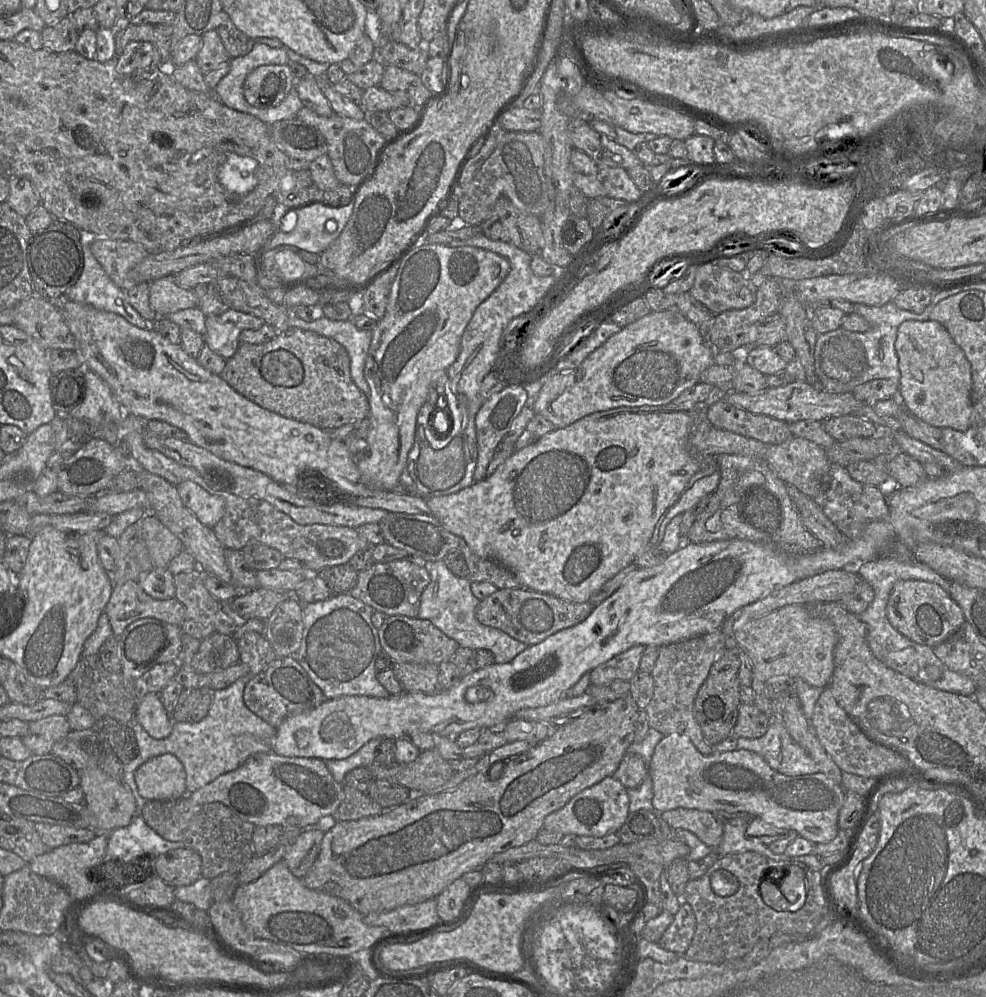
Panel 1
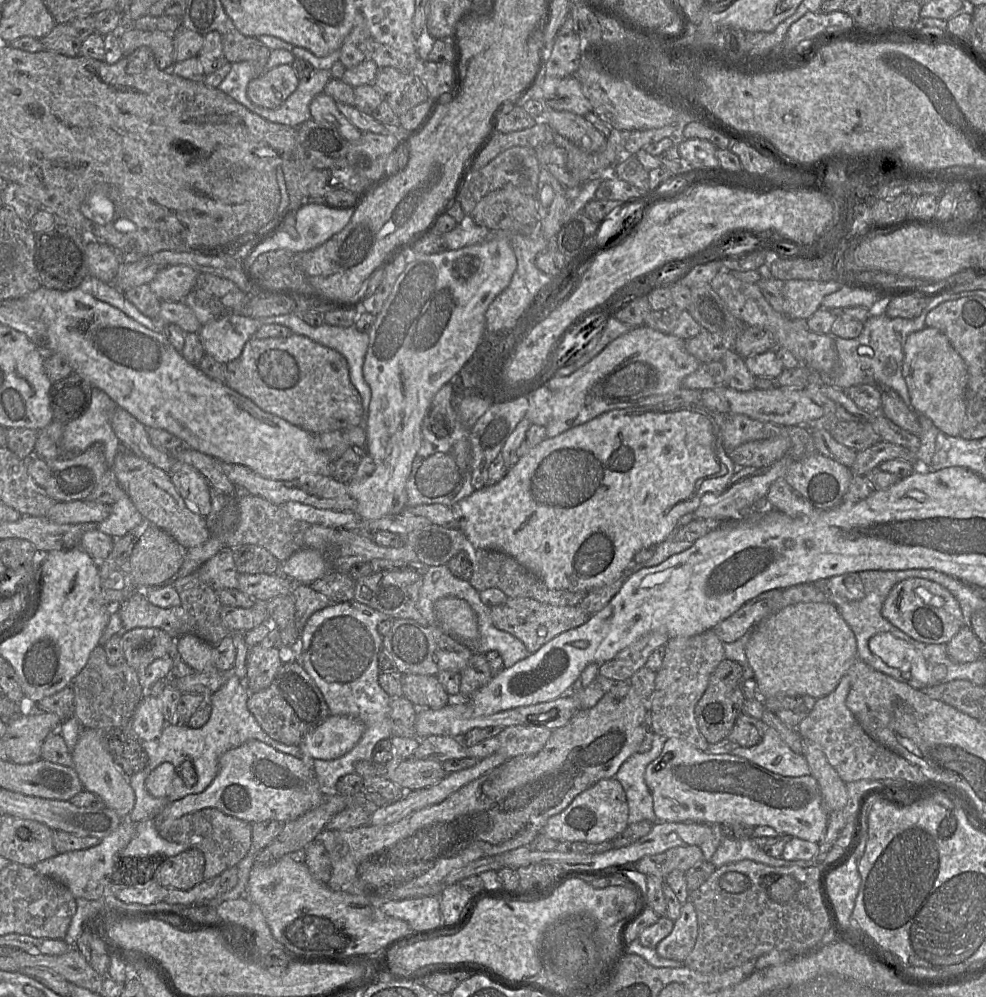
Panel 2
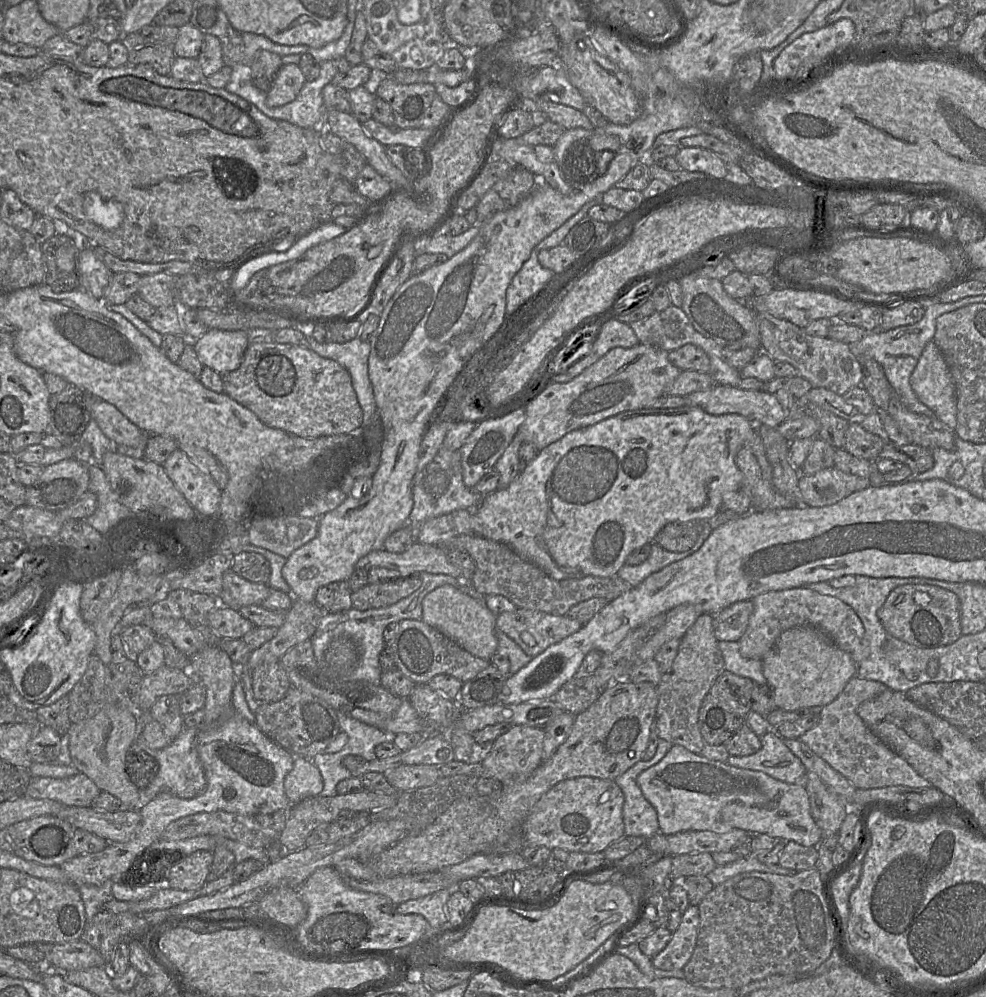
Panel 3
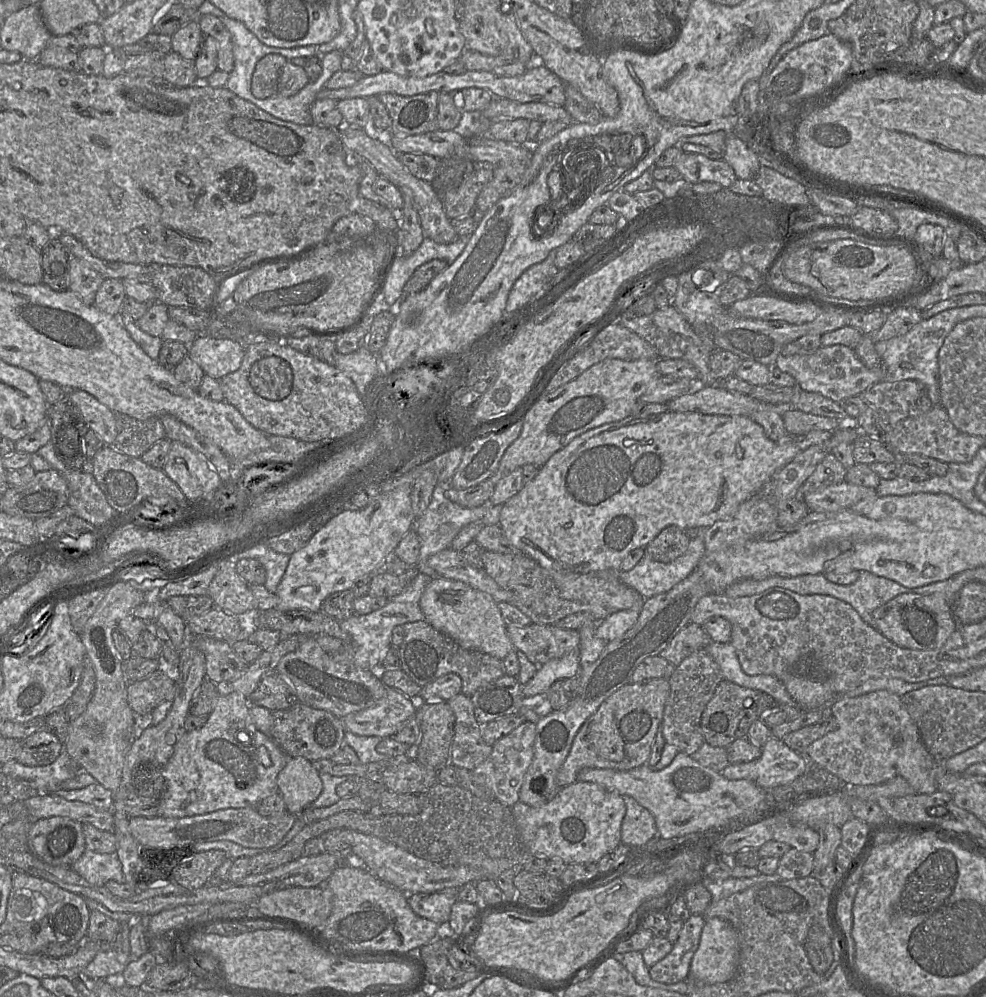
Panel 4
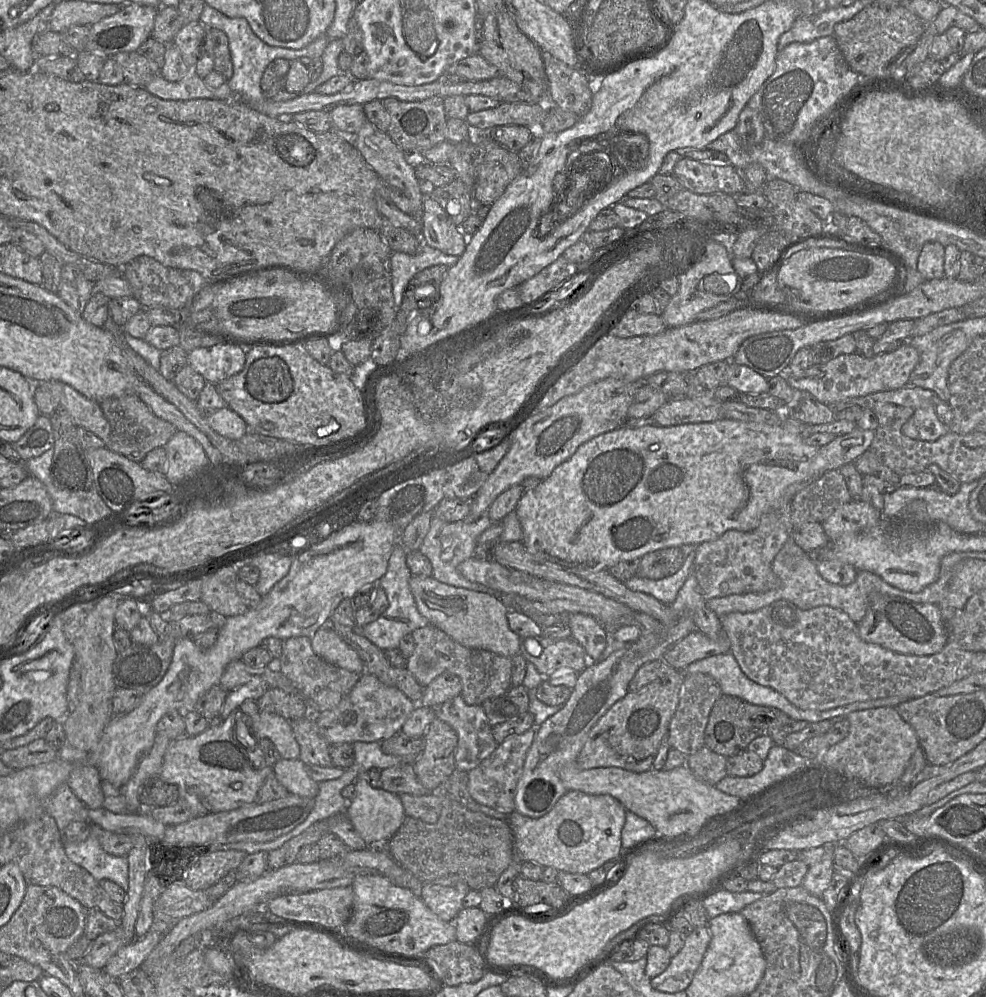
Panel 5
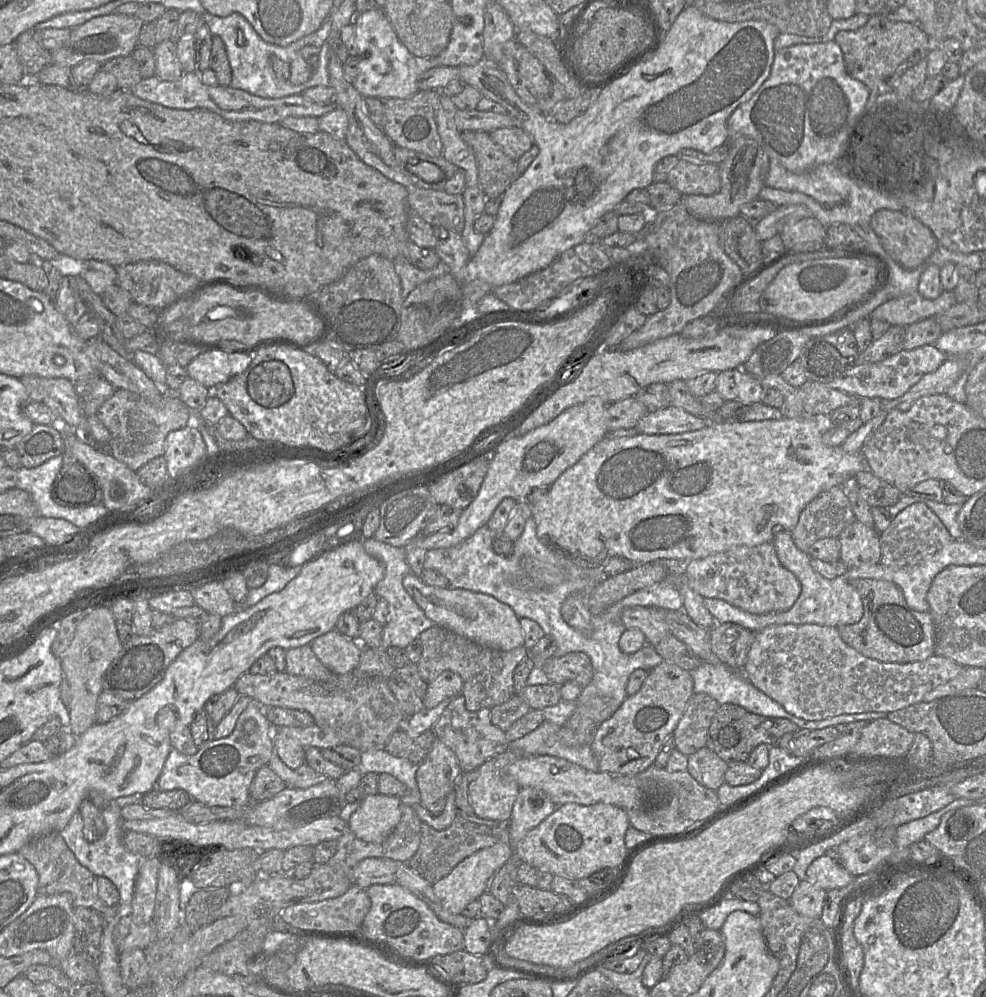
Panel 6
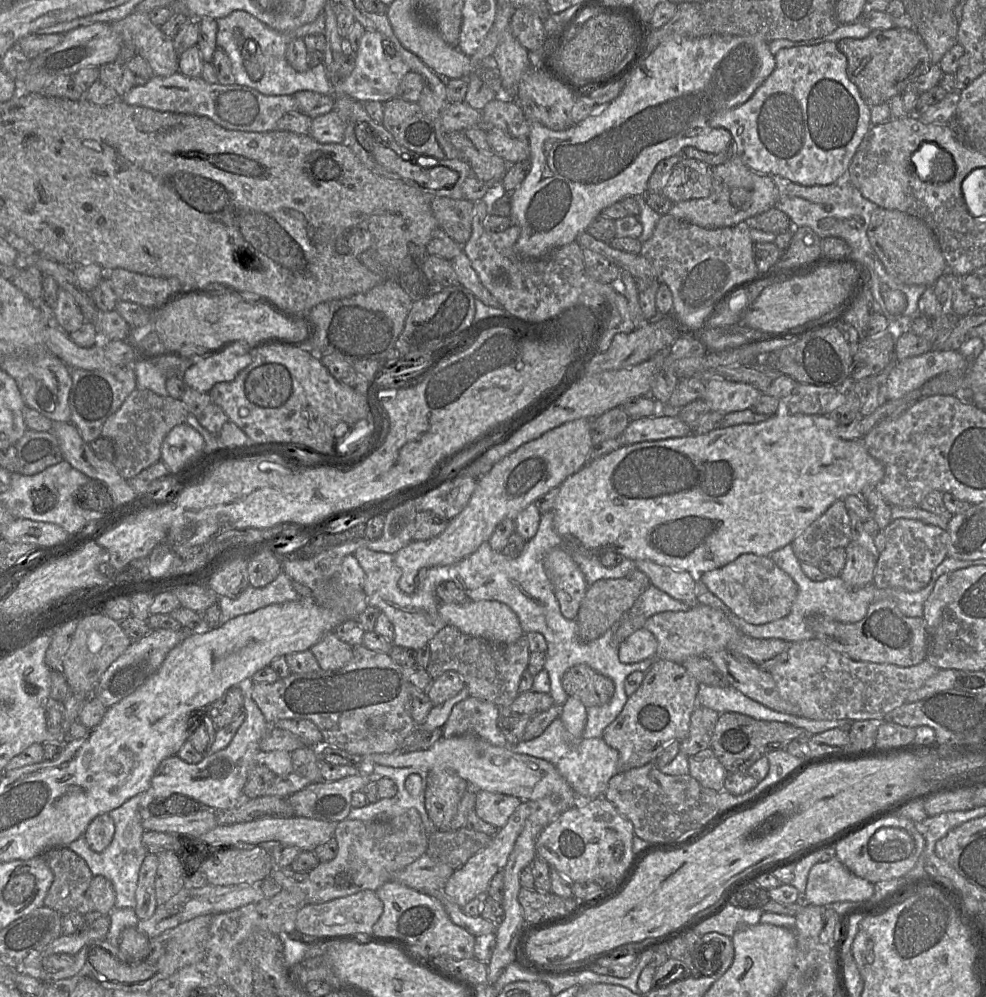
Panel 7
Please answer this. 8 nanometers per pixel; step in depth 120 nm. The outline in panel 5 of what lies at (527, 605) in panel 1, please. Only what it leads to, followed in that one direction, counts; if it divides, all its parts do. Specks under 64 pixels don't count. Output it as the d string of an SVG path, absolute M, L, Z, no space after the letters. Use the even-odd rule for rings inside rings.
M542 635L520 637L520 654L526 661L533 663L544 677L562 667L572 668L580 673L589 664L584 648L571 637L565 639L552 639Z

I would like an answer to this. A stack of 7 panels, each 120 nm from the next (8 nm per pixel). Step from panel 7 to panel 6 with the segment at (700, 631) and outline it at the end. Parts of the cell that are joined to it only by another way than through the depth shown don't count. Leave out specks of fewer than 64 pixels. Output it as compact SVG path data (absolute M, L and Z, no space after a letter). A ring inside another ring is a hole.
M635 606L622 612L621 620L628 628L640 629L647 643L655 647L665 636L671 634L665 621L667 609Z

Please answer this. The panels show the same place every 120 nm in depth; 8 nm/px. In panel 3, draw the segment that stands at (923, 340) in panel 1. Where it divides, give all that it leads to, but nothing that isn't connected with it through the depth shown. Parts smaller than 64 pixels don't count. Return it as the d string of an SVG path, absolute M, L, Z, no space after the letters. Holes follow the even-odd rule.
M928 342L918 359L910 377L910 384L917 398L927 406L934 415L950 429L955 431L957 425L957 396L954 381L943 354L934 342Z

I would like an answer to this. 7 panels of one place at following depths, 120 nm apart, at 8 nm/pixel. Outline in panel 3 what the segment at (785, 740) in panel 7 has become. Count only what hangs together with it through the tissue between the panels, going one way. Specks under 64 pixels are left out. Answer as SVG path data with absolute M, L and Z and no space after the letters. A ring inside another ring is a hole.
M727 670L720 673L704 698L698 714L699 729L705 744L724 744L746 723L748 714L752 711L755 685L757 684L751 679Z

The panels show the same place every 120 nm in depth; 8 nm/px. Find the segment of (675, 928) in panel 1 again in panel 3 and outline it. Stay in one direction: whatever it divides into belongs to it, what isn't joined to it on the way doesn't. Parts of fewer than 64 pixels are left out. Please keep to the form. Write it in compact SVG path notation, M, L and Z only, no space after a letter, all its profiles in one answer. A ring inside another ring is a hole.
M689 905L683 912L679 927L663 950L652 959L654 967L660 970L681 970L689 962L699 933L699 909Z

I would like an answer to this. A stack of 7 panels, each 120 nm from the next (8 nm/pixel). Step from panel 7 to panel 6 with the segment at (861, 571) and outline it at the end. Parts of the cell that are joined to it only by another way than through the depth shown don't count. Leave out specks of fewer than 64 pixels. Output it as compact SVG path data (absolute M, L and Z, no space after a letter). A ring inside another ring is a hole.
M855 520L838 537L840 560L848 569L880 562L880 533Z

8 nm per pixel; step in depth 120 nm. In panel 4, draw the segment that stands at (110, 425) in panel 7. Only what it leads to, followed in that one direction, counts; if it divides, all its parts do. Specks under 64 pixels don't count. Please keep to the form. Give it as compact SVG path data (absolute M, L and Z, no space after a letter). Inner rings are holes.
M116 414L117 437L111 447L134 458L141 458L155 443L166 438L160 417L138 420Z

